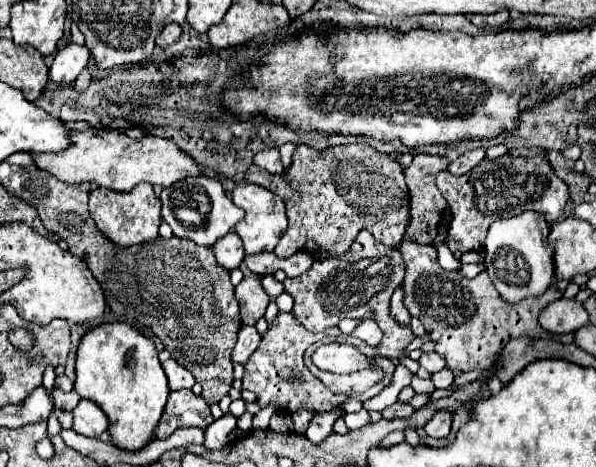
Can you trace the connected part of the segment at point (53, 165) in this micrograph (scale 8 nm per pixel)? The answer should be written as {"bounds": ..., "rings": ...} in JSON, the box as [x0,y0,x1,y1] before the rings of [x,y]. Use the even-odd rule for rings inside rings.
{"bounds":[33,129,203,191],"rings":[[[89,129],[89,131],[73,131],[71,133],[73,145],[67,151],[39,155],[33,153],[37,167],[49,171],[61,181],[67,183],[97,183],[99,187],[115,189],[115,191],[131,191],[137,183],[145,181],[151,185],[167,187],[175,181],[185,177],[199,177],[203,175],[203,167],[185,151],[181,151],[171,139],[145,135],[143,139],[135,141],[119,129]]]}

